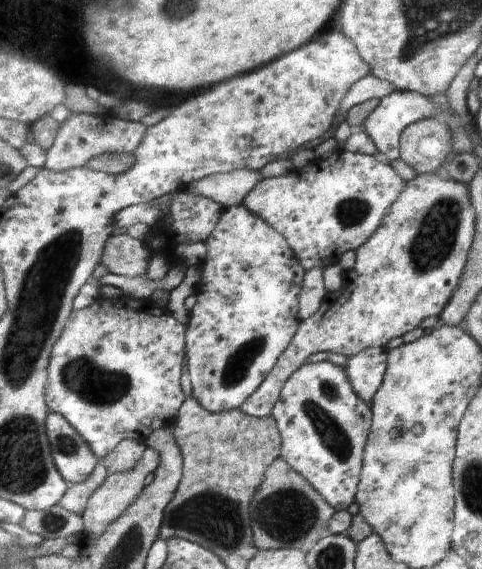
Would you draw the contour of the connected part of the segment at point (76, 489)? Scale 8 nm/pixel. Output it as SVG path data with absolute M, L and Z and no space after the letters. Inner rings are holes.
M101 461L91 478L86 479L85 482L70 483L66 497L58 504L76 514L83 514L89 505L89 500L93 497L95 491L107 481L109 474L110 471L107 466Z

